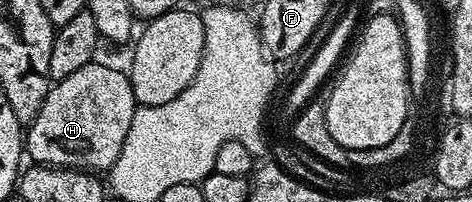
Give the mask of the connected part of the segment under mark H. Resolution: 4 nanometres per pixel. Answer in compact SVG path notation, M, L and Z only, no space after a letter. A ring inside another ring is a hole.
M93 63L78 67L74 75L55 82L31 125L26 129L26 153L38 165L61 169L107 171L118 159L130 119L138 106L127 72L112 65ZM101 169L101 170L100 170Z

